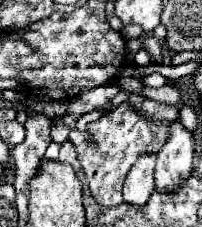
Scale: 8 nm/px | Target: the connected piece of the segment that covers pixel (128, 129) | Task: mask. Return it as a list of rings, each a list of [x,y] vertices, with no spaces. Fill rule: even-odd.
[[[127,101],[113,107],[109,113],[105,113],[101,119],[87,123],[85,131],[73,129],[69,133],[69,141],[77,149],[77,159],[87,175],[89,189],[93,199],[103,207],[117,207],[121,201],[121,187],[131,171],[131,167],[137,163],[137,157],[143,153],[157,153],[169,139],[169,125],[167,121],[149,121],[143,115],[139,115]],[[87,135],[93,137],[93,143],[87,141]]]

